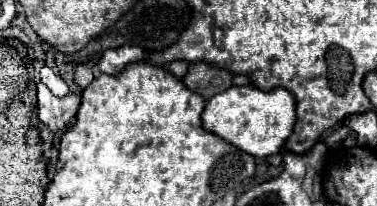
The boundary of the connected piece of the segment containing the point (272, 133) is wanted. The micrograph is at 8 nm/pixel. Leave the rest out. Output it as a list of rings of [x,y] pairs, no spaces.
[[[250,85],[230,87],[206,101],[202,111],[202,127],[252,157],[276,155],[296,123],[294,103],[294,97],[286,89],[272,89],[264,93]]]

